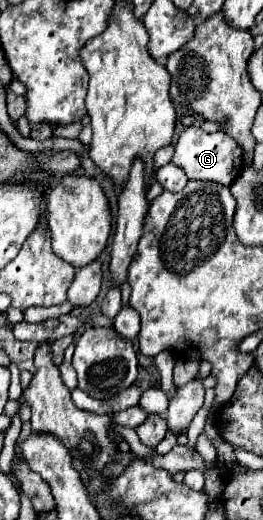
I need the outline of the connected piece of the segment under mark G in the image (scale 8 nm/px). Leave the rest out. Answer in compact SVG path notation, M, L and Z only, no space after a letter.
M189 126L179 136L171 162L177 164L179 168L183 168L189 180L209 180L209 182L219 182L219 184L229 186L237 178L237 174L241 172L243 150L225 132L207 134L201 128L197 128L197 126Z

